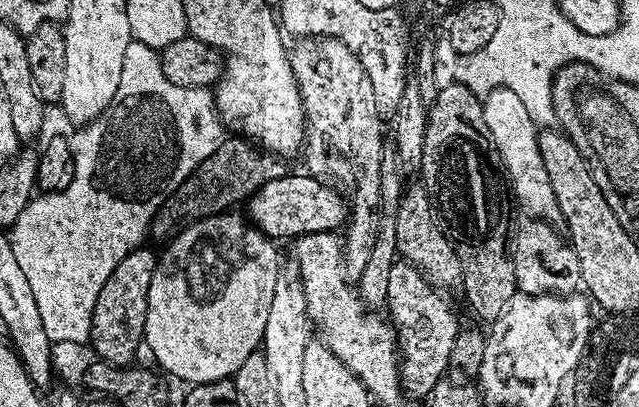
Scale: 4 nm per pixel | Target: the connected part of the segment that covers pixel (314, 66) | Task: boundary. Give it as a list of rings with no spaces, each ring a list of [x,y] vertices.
[[[306,36],[295,41],[296,45],[291,45],[288,53],[288,61],[290,62],[290,70],[294,72],[294,78],[298,82],[298,90],[302,98],[302,106],[304,107],[304,147],[302,149],[302,157],[304,156],[304,164],[306,172],[309,176],[317,179],[318,182],[324,183],[328,187],[332,187],[334,191],[339,192],[347,201],[348,219],[346,227],[342,232],[342,243],[344,246],[344,275],[349,281],[357,282],[364,276],[364,271],[368,268],[368,263],[372,260],[372,255],[376,252],[376,239],[380,236],[380,220],[382,221],[382,213],[380,211],[380,191],[382,190],[382,158],[386,151],[384,145],[384,124],[382,113],[378,102],[374,98],[374,86],[370,86],[370,74],[366,74],[366,70],[362,70],[362,62],[360,58],[353,54],[347,44],[343,44],[338,38],[333,36]]]

